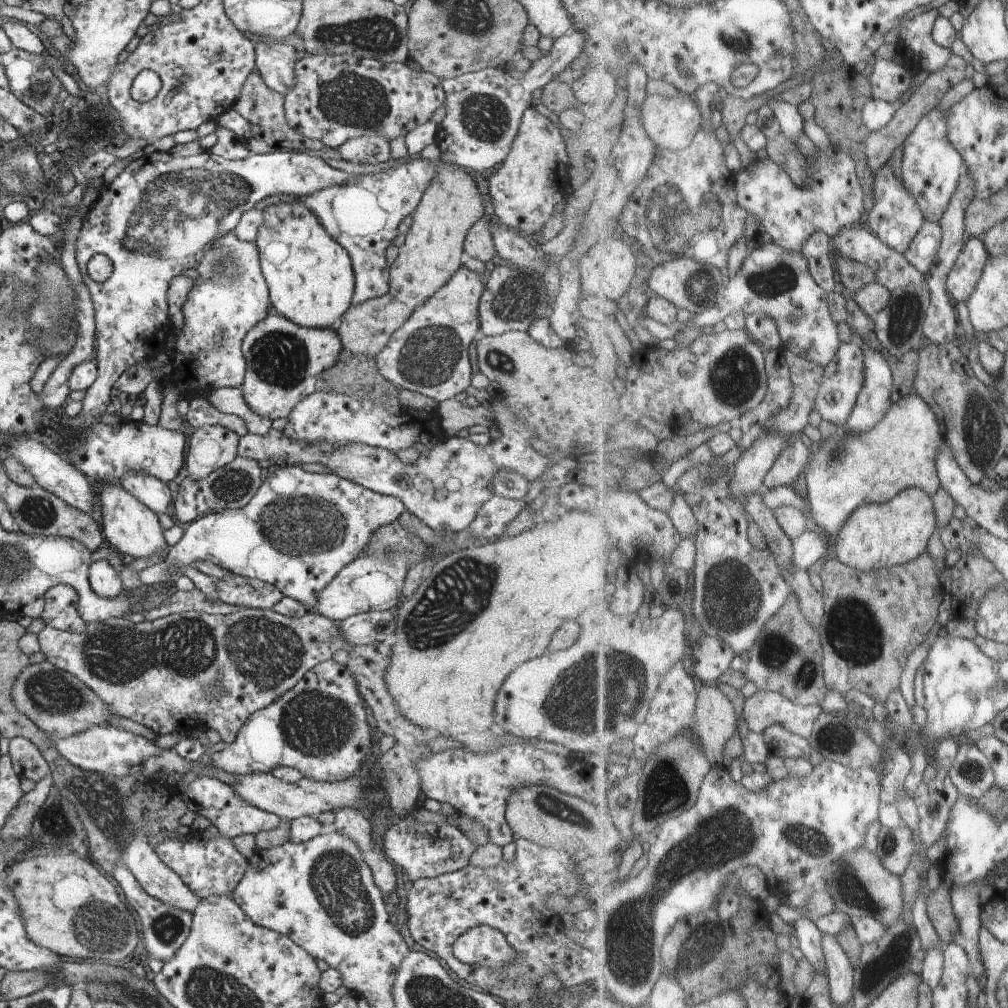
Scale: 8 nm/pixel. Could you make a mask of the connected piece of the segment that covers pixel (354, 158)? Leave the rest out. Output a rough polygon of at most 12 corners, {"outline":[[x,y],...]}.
{"outline":[[362,136],[338,147],[352,163],[378,164],[391,157],[381,136]]}

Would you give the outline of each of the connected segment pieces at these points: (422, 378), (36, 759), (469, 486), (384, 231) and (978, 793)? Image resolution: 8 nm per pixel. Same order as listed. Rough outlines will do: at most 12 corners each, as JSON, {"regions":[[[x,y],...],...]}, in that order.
{"regions":[[[462,264],[374,358],[437,403],[472,378],[482,276]],[[27,738],[9,741],[18,776],[34,782],[51,774],[38,747]],[[271,428],[237,456],[318,462],[397,496],[434,531],[470,527],[495,492],[486,447],[458,435],[416,463]],[[419,156],[303,198],[346,249],[351,305],[388,292],[384,253],[434,175]],[[963,744],[951,772],[961,794],[982,798],[997,784],[992,759]]]}

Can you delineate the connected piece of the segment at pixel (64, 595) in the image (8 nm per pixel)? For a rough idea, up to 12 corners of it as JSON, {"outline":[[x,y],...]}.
{"outline":[[71,586],[44,595],[37,618],[45,626],[82,632],[86,622]]}

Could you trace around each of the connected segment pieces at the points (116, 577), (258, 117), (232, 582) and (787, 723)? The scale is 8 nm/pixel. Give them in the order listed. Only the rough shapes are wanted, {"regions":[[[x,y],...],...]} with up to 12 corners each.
{"regions":[[[108,561],[91,562],[91,589],[107,599],[124,588],[121,574]],[[255,68],[232,108],[277,150],[314,152],[286,122],[284,97]],[[234,573],[215,580],[226,604],[272,610],[273,584]],[[780,691],[746,700],[750,728],[778,725],[810,739],[823,705],[804,706]]]}

